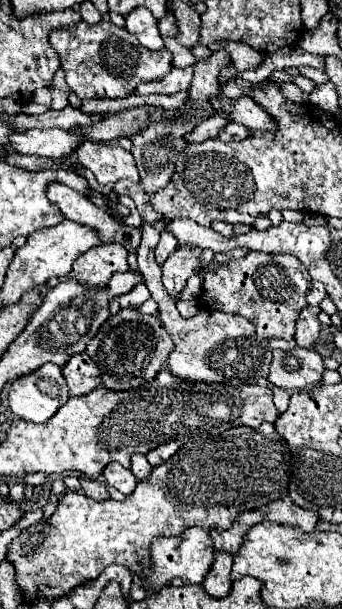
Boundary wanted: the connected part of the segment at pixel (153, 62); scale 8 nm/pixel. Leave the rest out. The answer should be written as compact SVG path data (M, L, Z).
M80 22L80 24L68 26L68 28L54 30L50 34L50 44L60 54L62 68L66 70L66 82L78 98L122 98L122 96L128 96L138 84L150 82L150 80L160 80L172 70L170 50L166 50L166 48L162 48L158 52L146 50L140 46L140 42L134 38L134 34L130 34L126 28L114 26L112 22L98 22L94 26Z

